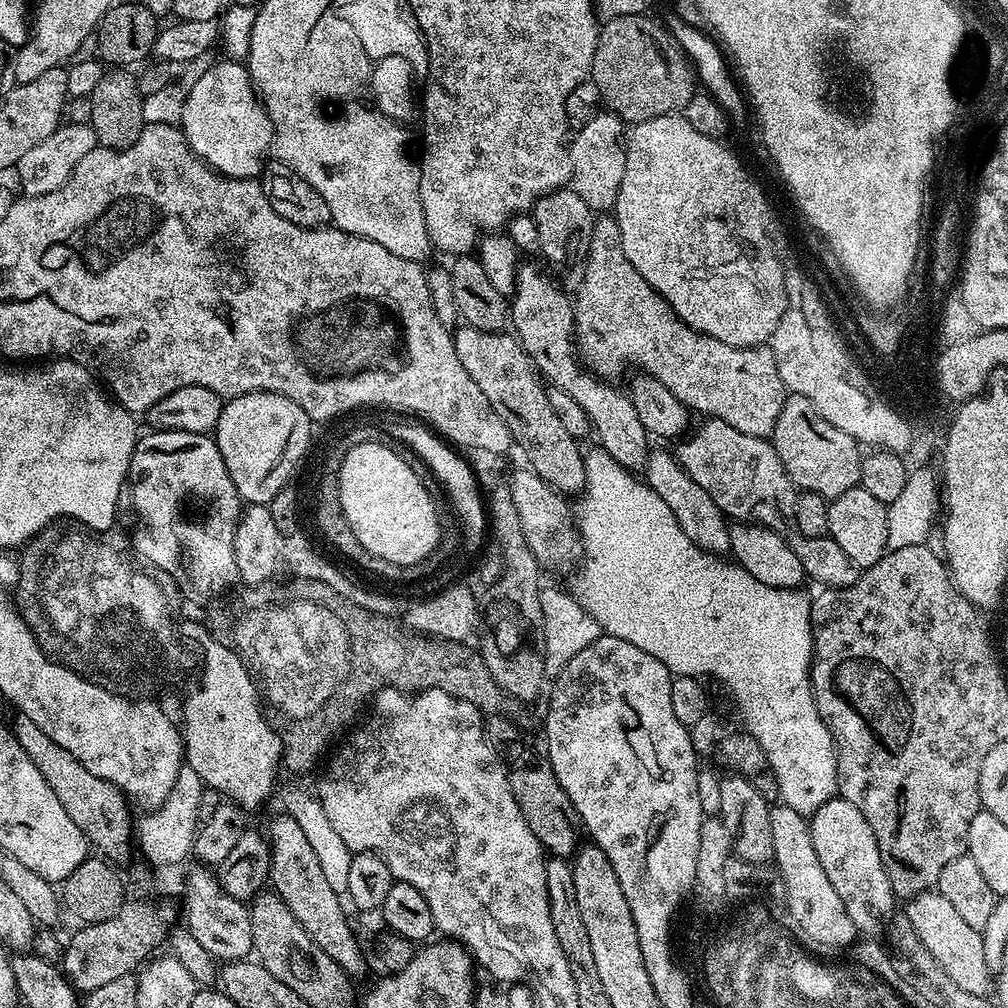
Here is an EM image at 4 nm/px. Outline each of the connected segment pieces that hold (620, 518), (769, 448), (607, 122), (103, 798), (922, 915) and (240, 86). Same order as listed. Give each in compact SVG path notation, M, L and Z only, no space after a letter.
M596 446L594 448L595 449L592 453L589 451L587 455L585 455L584 465L586 466L586 482L584 483L583 492L579 493L578 499L575 501L577 504L574 504L576 531L580 533L580 544L584 547L584 554L578 565L578 573L580 572L580 577L578 577L577 580L573 582L572 587L570 587L571 596L580 604L582 610L584 610L586 614L590 615L591 618L594 618L600 627L601 633L613 636L614 638L622 638L622 642L631 642L633 646L638 646L638 650L646 650L646 654L658 658L658 662L662 662L662 666L666 666L669 672L672 673L673 677L695 676L697 678L705 678L704 676L713 676L714 679L721 680L721 682L732 691L732 696L736 699L737 706L740 707L740 716L746 723L748 723L748 725L746 725L748 735L755 738L758 742L758 746L762 746L762 750L766 754L766 758L774 770L774 778L778 778L778 790L780 791L780 800L782 801L782 804L786 807L793 807L794 810L800 812L805 818L811 817L823 803L826 803L826 801L835 797L838 792L836 786L836 747L832 744L830 730L826 730L826 722L822 722L822 718L818 714L816 703L812 697L812 681L810 679L810 669L812 666L812 623L810 622L810 610L812 609L812 600L809 599L809 597L804 597L802 594L803 591L794 588L774 588L772 586L766 586L762 582L758 582L758 578L746 574L746 570L740 567L739 564L729 562L727 559L724 561L724 558L721 558L719 555L703 552L701 548L694 546L694 542L690 542L690 538L686 538L686 534L682 534L682 526L678 526L678 518L674 518L674 513L670 511L670 506L666 506L666 502L662 502L662 498L658 498L658 494L654 494L654 490L649 484L640 478L635 480L636 476L633 475L631 471L622 467L622 465L619 465L618 462L616 462L601 446Z
M708 418L703 423L696 433L685 435L675 445L674 455L682 470L714 498L725 517L760 524L784 537L789 544L799 545L802 537L796 530L798 489L786 474L771 439L742 434L742 430L734 430L734 426L726 426L721 420Z
M601 110L597 116L592 116L570 140L568 157L572 167L570 187L573 192L592 208L593 213L608 214L616 207L618 190L622 186L624 173L624 144L626 124L612 111Z
M16 714L10 720L12 733L18 738L22 750L26 750L30 762L34 762L38 774L46 778L46 786L58 794L58 802L62 802L62 807L66 809L66 814L74 818L74 826L82 830L82 834L88 839L89 845L96 848L101 857L109 861L117 862L128 852L128 847L134 844L134 824L132 828L133 809L130 807L130 801L118 786L98 778L98 774L90 774L70 750L65 750L50 738L50 734L42 734L38 726L30 718Z
M929 890L913 896L906 904L906 915L914 934L934 954L934 962L950 974L950 979L966 994L988 996L994 988L994 974L986 966L986 950L982 950L983 931L974 926L966 926L961 916L954 910L954 905L938 890Z
M226 58L202 75L186 98L182 127L193 154L222 175L251 180L265 171L264 155L274 139L272 123L243 63Z

